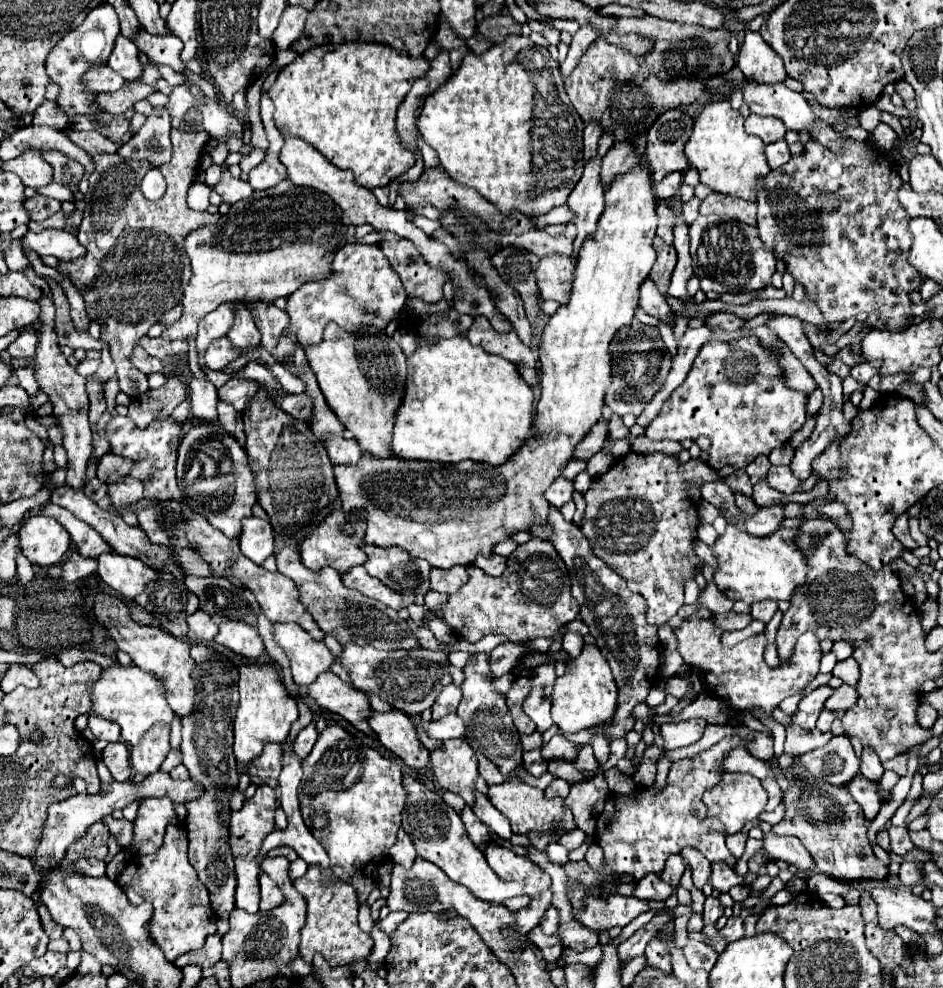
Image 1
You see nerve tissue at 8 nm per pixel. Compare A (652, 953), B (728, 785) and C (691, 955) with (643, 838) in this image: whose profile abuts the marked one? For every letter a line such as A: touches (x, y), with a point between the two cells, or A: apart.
A: apart
B: touches (706, 807)
C: apart

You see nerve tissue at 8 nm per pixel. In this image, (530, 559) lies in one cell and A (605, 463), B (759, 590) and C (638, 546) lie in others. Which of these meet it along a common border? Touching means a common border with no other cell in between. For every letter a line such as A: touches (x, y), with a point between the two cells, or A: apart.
A: apart
B: apart
C: apart

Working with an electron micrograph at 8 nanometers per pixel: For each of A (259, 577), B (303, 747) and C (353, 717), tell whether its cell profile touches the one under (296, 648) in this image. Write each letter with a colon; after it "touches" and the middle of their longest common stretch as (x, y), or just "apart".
A: touches (300, 627)
B: apart
C: touches (316, 678)

